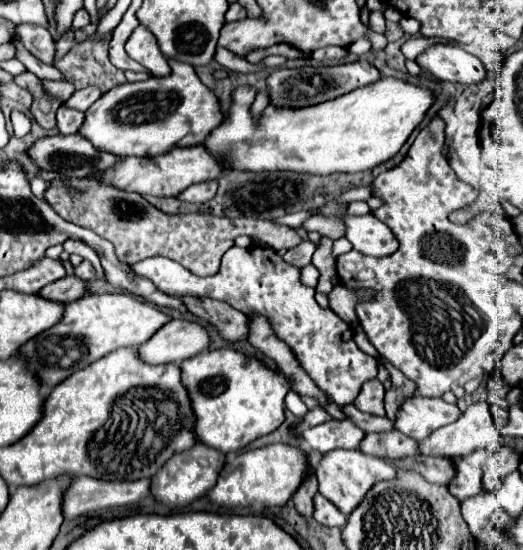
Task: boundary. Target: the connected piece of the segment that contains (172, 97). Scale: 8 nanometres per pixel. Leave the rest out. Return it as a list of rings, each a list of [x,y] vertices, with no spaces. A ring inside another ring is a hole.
[[[168,59],[170,74],[164,78],[148,78],[144,82],[126,82],[114,86],[88,108],[80,136],[86,136],[100,152],[114,156],[158,156],[172,148],[196,146],[222,122],[216,96],[206,88],[194,68],[180,60]]]

